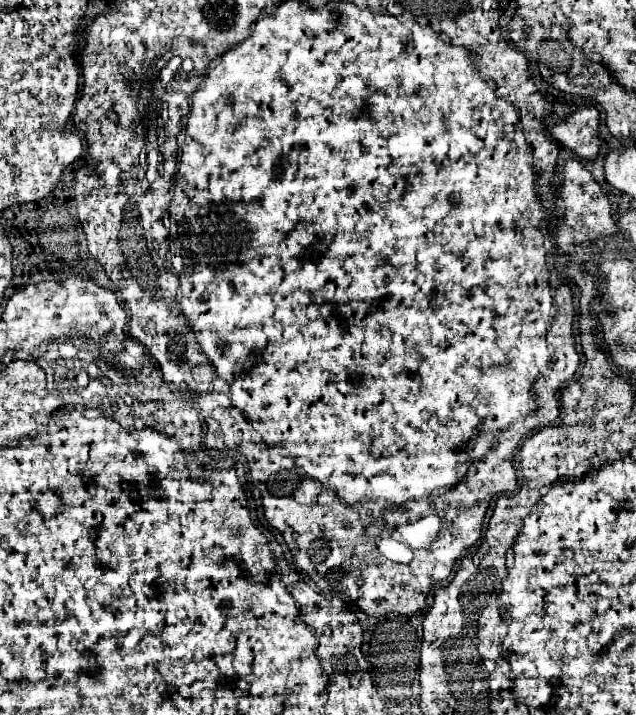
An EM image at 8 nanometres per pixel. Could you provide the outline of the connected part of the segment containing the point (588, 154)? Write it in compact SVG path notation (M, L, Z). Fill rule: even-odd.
M594 106L578 108L572 118L550 128L550 134L566 148L570 148L580 160L594 162L600 154L600 136L598 136L600 116Z

